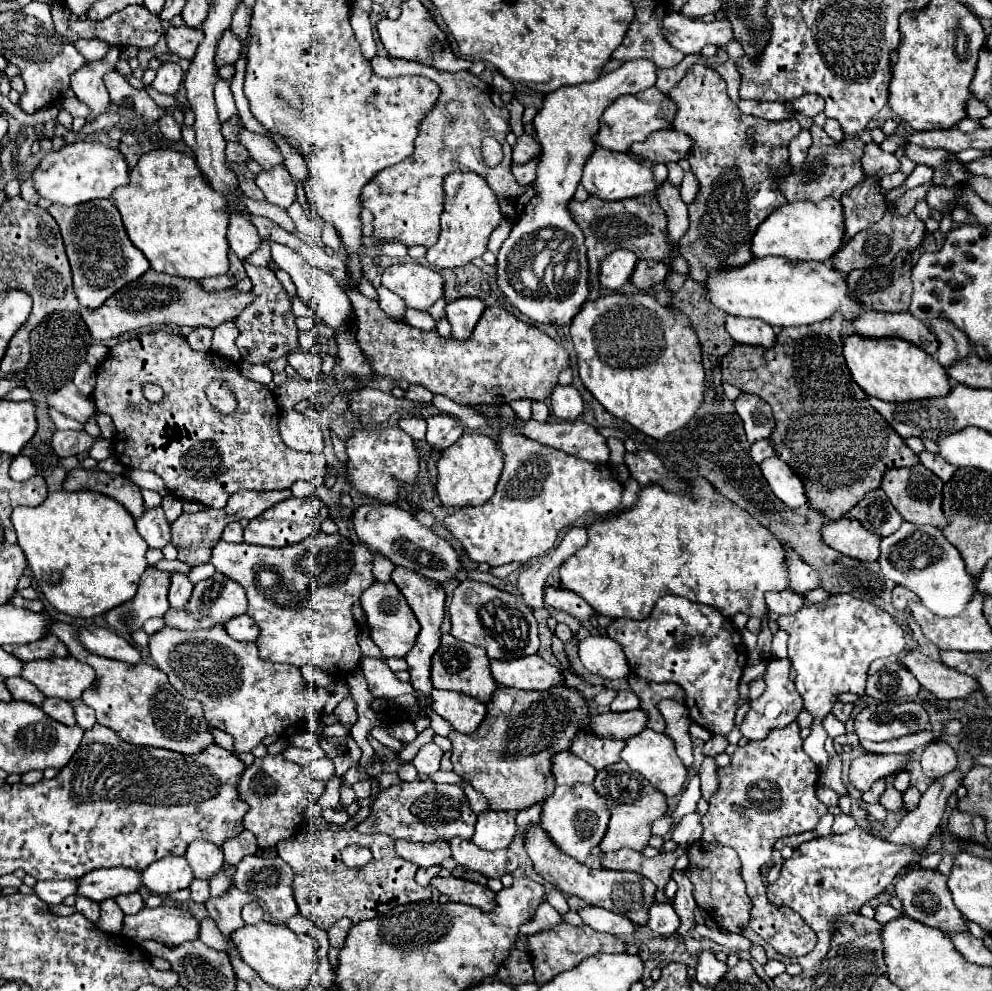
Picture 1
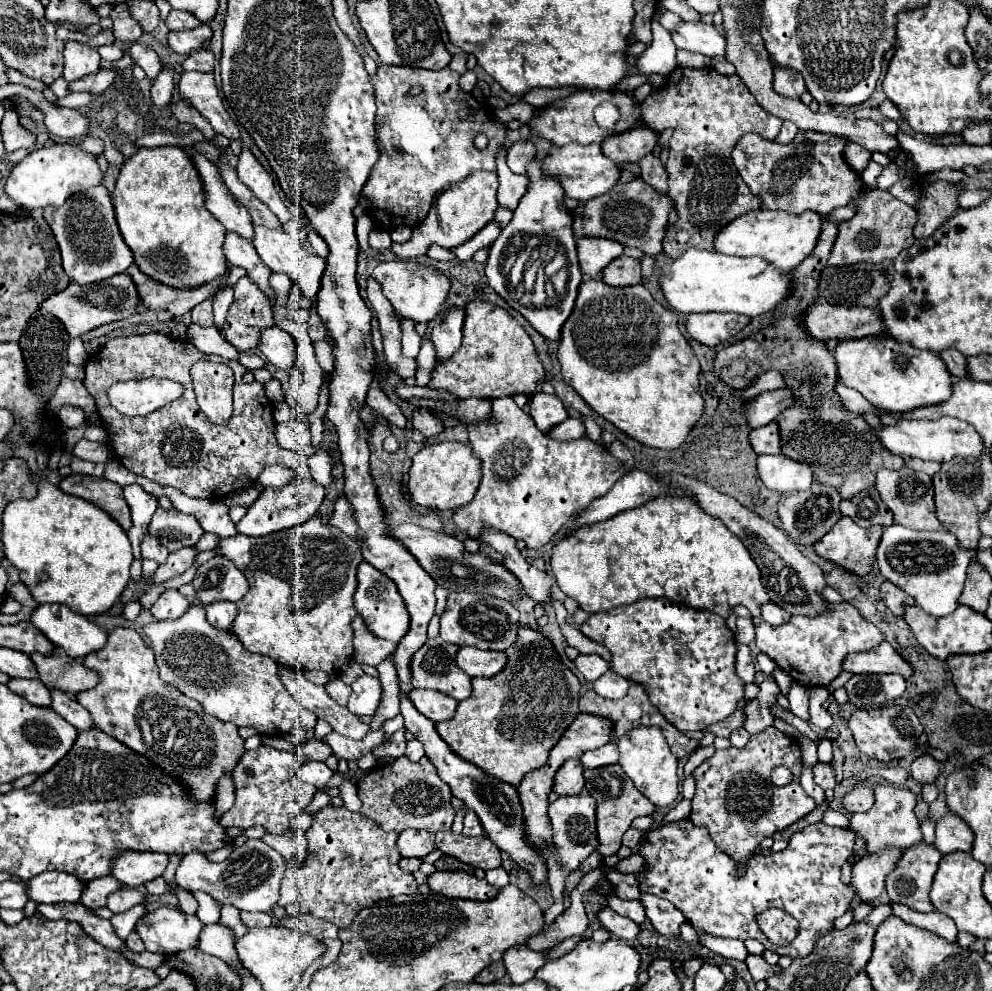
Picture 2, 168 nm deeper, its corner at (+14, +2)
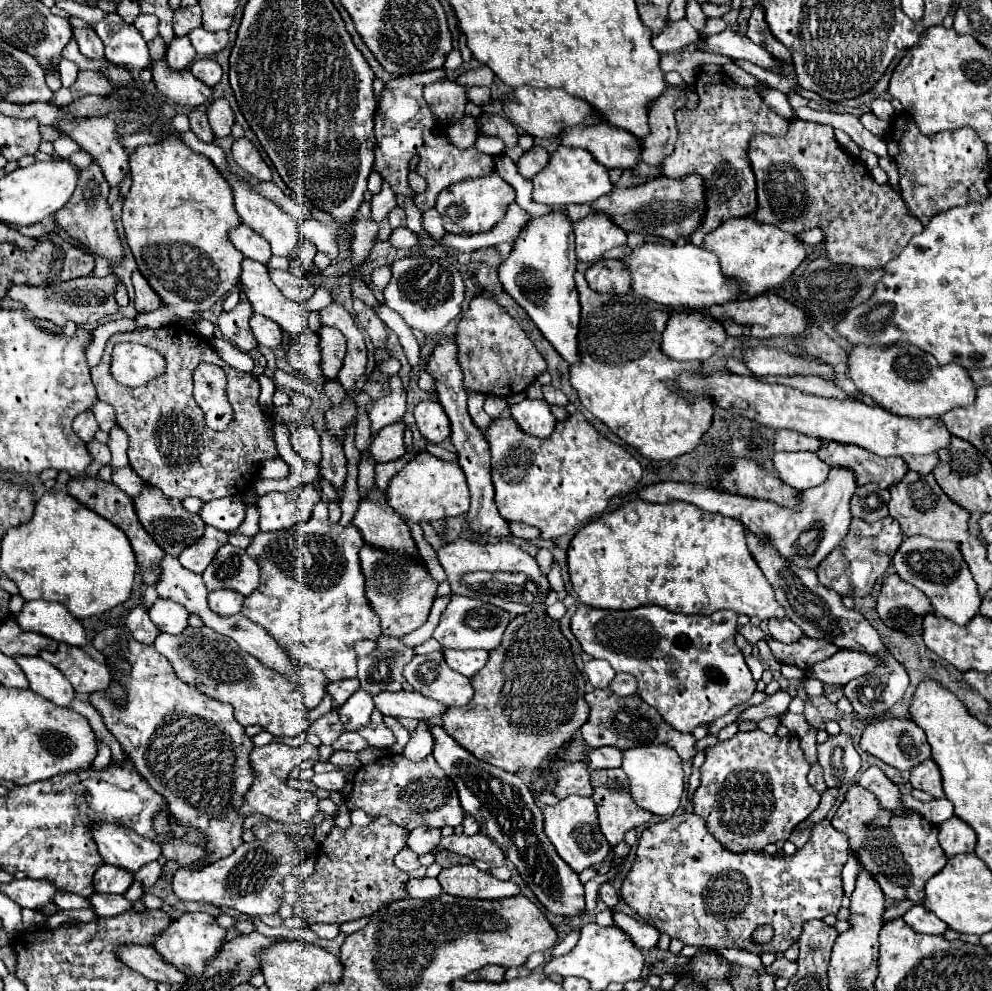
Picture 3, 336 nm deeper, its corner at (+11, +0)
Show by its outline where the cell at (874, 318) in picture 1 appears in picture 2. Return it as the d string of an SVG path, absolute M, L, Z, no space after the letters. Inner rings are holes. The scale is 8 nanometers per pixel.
M827 302L809 304L809 312L805 312L805 330L815 340L849 340L849 338L863 338L863 336L877 336L883 332L879 314L873 308L857 308L857 306L833 306Z

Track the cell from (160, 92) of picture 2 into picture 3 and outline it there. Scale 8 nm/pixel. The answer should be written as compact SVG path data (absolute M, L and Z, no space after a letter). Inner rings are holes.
M186 36L174 38L174 40L170 42L168 50L166 50L166 58L168 58L166 62L168 62L168 68L170 68L172 72L176 72L176 70L180 70L180 68L186 68L186 66L194 60L194 56L196 56L196 52L192 50L192 44L188 42Z

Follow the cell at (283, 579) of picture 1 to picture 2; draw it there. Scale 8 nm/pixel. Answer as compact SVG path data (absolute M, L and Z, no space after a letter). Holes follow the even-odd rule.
M321 514L313 516L305 524L281 530L275 534L249 538L245 534L235 534L217 546L221 556L231 558L239 570L247 574L251 590L239 600L239 614L233 624L233 632L239 642L257 654L271 656L279 664L287 664L297 670L323 670L333 676L341 672L341 666L347 664L353 656L353 628L351 622L357 616L353 606L353 594L357 588L357 566L361 564L361 548L355 540L343 534L335 526L323 524Z

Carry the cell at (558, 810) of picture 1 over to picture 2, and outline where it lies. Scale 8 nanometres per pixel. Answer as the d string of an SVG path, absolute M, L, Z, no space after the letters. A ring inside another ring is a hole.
M583 792L579 796L559 796L555 802L549 804L549 822L553 830L553 838L547 852L548 882L551 886L551 893L555 898L555 904L545 910L545 924L549 926L563 910L563 888L565 880L571 872L575 872L583 860L597 850L597 832L595 832L595 800Z

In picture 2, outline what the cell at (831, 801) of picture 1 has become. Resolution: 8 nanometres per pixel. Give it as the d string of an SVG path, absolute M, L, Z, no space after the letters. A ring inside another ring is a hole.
M817 762L815 768L815 782L823 788L823 790L831 790L835 788L835 768L833 768L833 762L831 764L825 764L825 762Z

